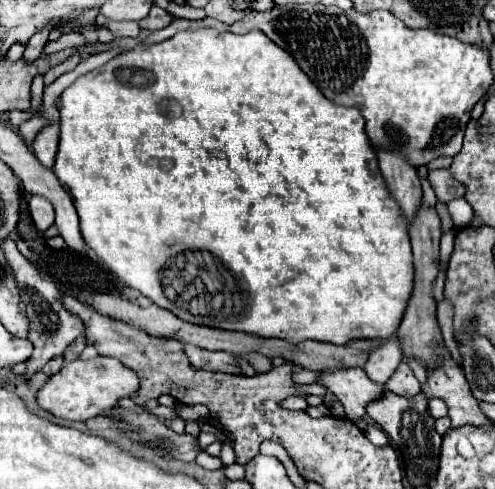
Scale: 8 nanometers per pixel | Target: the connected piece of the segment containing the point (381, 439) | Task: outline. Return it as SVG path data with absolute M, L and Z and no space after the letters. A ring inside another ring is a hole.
M359 421L357 425L365 431L365 435L367 435L375 445L381 445L381 447L383 447L383 445L389 445L389 437L387 437L381 429L377 429L377 427L373 427L373 425L367 425L365 421Z

